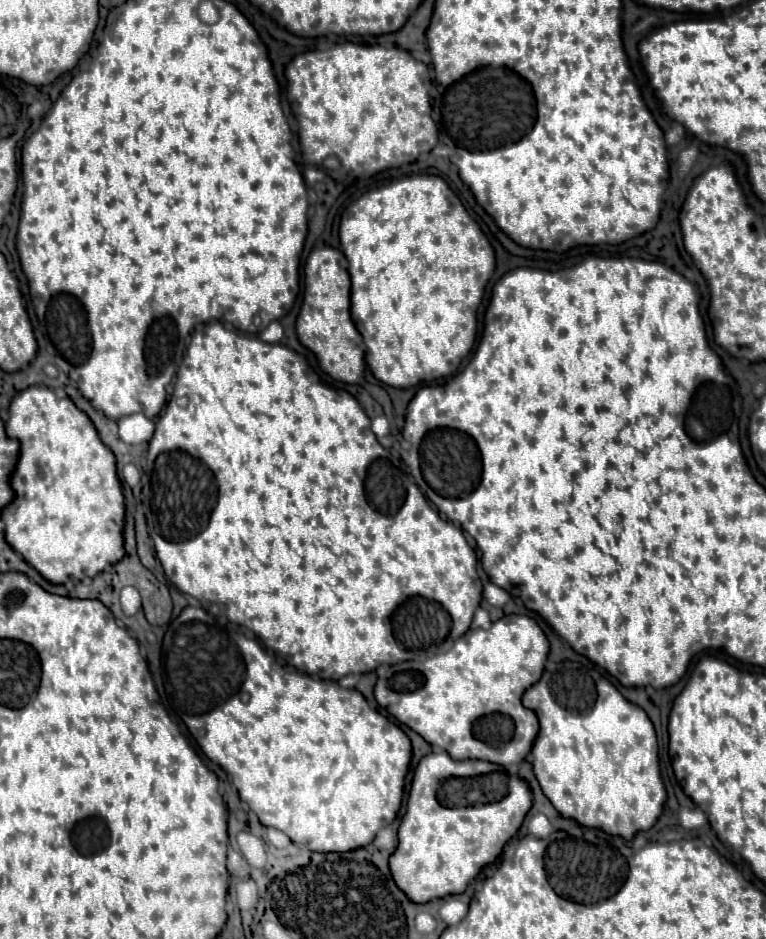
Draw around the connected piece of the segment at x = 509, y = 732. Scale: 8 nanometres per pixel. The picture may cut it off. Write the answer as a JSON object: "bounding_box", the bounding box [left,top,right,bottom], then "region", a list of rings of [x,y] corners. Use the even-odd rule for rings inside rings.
{"bounding_box":[375,615,549,765],"region":[[[507,615],[499,621],[495,621],[489,629],[475,629],[475,631],[467,631],[463,637],[459,637],[455,641],[455,645],[443,653],[443,655],[435,655],[427,661],[405,661],[405,663],[397,663],[397,665],[387,665],[383,669],[379,669],[379,679],[375,683],[375,699],[379,703],[379,707],[383,707],[389,715],[393,715],[399,723],[407,725],[409,729],[413,729],[415,733],[419,733],[431,747],[441,747],[443,751],[447,751],[455,761],[465,761],[465,759],[479,759],[479,761],[489,761],[489,763],[495,763],[495,765],[509,765],[509,763],[521,763],[529,751],[531,751],[531,745],[535,741],[535,735],[539,731],[539,721],[535,717],[533,711],[525,709],[521,705],[521,697],[523,693],[527,691],[527,687],[531,687],[533,683],[539,681],[541,673],[543,673],[543,665],[545,665],[545,659],[547,659],[547,653],[549,653],[549,643],[543,635],[543,631],[539,629],[539,625],[529,619],[529,617],[523,617],[523,615]]]}

